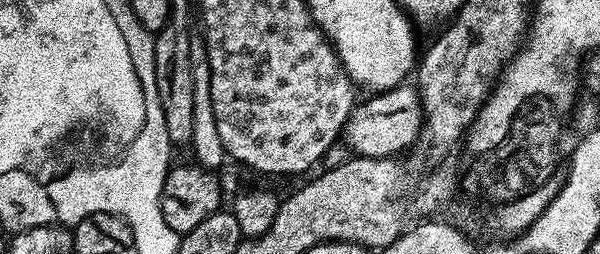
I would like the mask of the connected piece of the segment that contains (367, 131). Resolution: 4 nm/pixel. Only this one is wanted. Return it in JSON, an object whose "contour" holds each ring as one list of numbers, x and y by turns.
{"contour":[[413,86,393,87,391,91,371,94,369,98,367,103,359,102,355,106,344,128,345,146,355,156,367,155,373,159,398,157,413,143,419,142,424,116,422,98]]}

